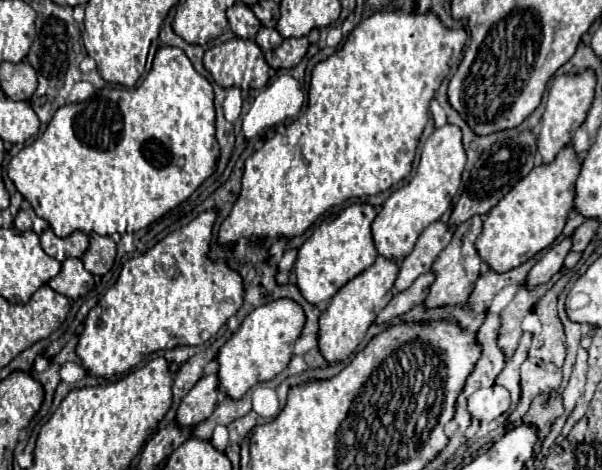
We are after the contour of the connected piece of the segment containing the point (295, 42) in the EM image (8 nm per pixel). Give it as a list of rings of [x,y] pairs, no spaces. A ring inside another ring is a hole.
[[[288,38],[282,42],[280,48],[266,52],[266,62],[274,68],[294,68],[296,64],[300,64],[300,60],[304,58],[306,50],[308,50],[310,42],[308,38]]]

